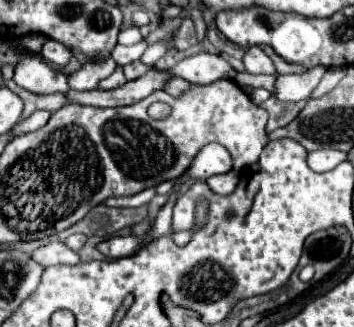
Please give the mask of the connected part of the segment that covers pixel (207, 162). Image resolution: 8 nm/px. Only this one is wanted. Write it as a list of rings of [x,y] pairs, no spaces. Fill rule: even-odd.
[[[208,144],[198,156],[196,162],[192,162],[192,166],[188,168],[188,178],[210,178],[214,174],[224,174],[232,170],[232,158],[228,154],[228,150],[224,150],[224,146],[220,144]]]

